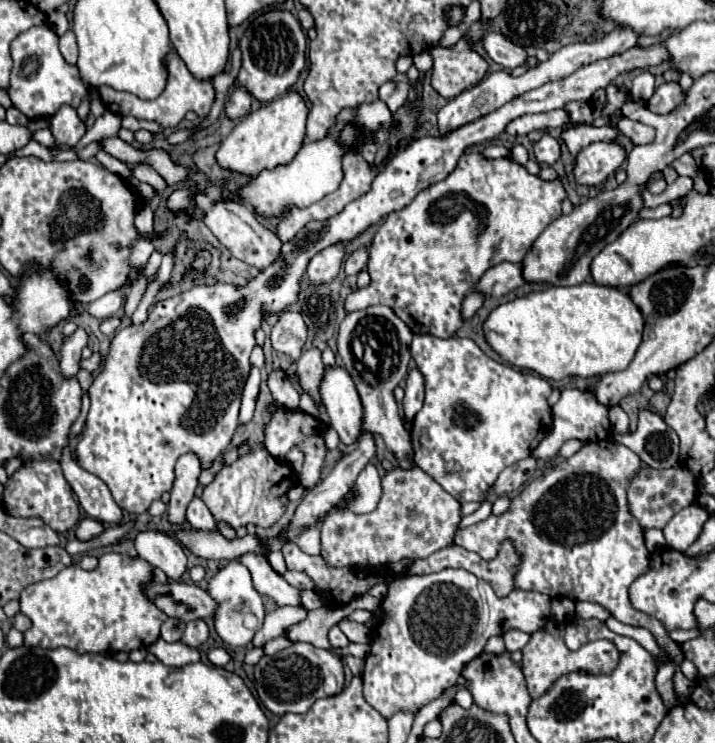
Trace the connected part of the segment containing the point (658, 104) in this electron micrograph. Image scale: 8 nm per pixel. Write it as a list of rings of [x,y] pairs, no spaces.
[[[662,83],[660,87],[656,87],[654,95],[646,101],[646,107],[652,111],[652,113],[658,113],[658,115],[666,115],[670,111],[674,111],[678,105],[684,103],[684,91],[680,87],[680,83]]]

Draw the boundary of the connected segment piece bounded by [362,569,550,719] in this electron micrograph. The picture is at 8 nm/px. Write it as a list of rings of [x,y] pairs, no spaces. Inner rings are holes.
[[[442,569],[442,571],[430,573],[430,575],[398,577],[398,579],[394,579],[394,583],[390,583],[388,595],[384,597],[382,607],[384,607],[384,611],[386,611],[386,619],[380,621],[380,625],[376,627],[376,635],[372,635],[372,651],[370,651],[368,659],[366,659],[366,667],[364,667],[362,679],[364,679],[364,699],[366,699],[368,703],[372,703],[372,707],[374,707],[384,719],[390,719],[390,717],[392,717],[396,711],[400,711],[400,709],[420,709],[420,707],[426,705],[428,701],[436,699],[446,687],[450,687],[450,685],[454,685],[454,683],[458,681],[458,677],[460,677],[460,673],[462,673],[462,667],[464,667],[468,661],[472,661],[474,657],[478,657],[478,655],[482,653],[486,641],[488,641],[492,635],[504,635],[504,633],[510,631],[510,629],[520,629],[520,631],[524,631],[524,633],[534,633],[534,631],[542,629],[540,623],[550,617],[550,597],[548,597],[548,595],[542,595],[542,593],[536,593],[536,591],[520,591],[520,589],[516,589],[516,591],[512,591],[506,599],[498,599],[496,593],[492,591],[492,587],[490,587],[486,581],[478,579],[476,575],[468,573],[466,569]]]

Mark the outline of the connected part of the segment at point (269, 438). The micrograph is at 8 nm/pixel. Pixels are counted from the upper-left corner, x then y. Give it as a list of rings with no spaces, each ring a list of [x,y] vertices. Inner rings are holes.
[[[276,405],[276,411],[270,415],[268,423],[264,425],[264,443],[266,443],[266,449],[276,457],[276,459],[284,459],[286,453],[292,449],[292,447],[298,447],[302,453],[304,453],[304,465],[302,465],[302,471],[300,471],[300,483],[304,489],[312,489],[318,481],[320,481],[320,473],[322,473],[322,467],[324,467],[324,459],[326,459],[326,443],[324,443],[324,433],[326,433],[326,425],[308,415],[308,413],[302,413],[302,411],[292,411],[292,409],[284,409],[282,405]]]

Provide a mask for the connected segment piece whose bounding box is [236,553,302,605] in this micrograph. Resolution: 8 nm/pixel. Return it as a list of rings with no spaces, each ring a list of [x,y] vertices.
[[[244,553],[236,561],[240,561],[244,567],[248,567],[254,587],[260,595],[272,597],[278,605],[300,605],[300,593],[302,589],[292,587],[286,583],[282,575],[278,575],[264,555],[256,553]]]

